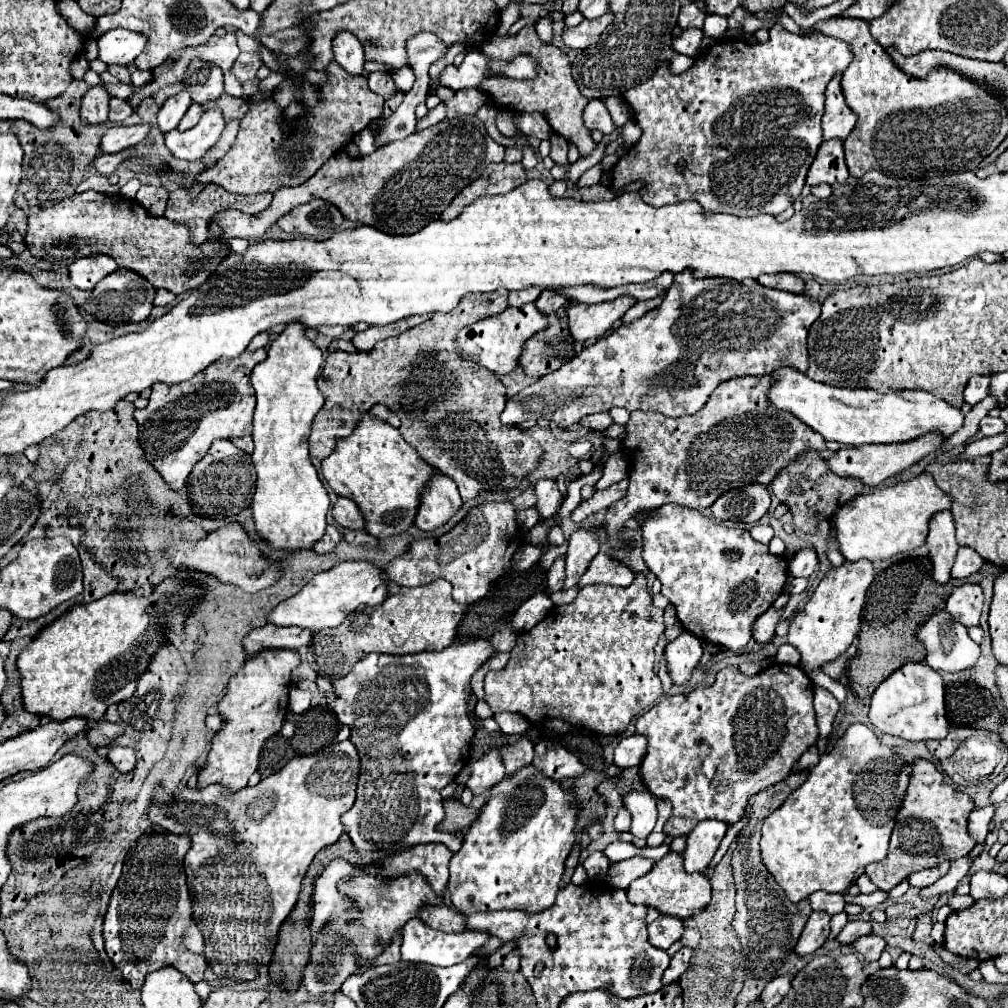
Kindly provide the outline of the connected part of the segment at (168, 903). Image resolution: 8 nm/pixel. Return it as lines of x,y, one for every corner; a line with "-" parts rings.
152,830
142,834
128,850
122,876
110,896
104,916
104,942
114,968
122,972
132,988
140,988
150,972
164,966
178,968
194,984
202,980
208,968
202,954
194,954
182,944
184,928
194,924
192,900
182,864
188,848
188,834
176,836
166,830

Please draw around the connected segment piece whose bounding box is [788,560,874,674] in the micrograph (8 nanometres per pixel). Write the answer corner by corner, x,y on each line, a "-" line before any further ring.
870,560
846,562
842,566
832,566
822,578
812,598
806,602
790,622
788,642
800,650
800,668
810,674
822,664
838,658
860,632
860,612
866,600
866,590
874,580
874,566

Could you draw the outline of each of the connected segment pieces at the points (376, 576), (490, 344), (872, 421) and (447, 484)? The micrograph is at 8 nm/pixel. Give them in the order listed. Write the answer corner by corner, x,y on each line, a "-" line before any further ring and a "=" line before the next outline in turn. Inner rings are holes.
342,562
328,572
316,574
296,596
288,598
272,610
268,622
276,626
298,626
310,630
322,630
338,626
358,606
382,604
388,596
388,580
382,578
384,570
372,562
=
524,304
518,308
506,308
502,314
478,320
472,326
466,326
456,336
456,352
462,360
472,360
494,374
510,374
518,366
518,358
524,342
534,336
538,330
544,330
548,316
542,314
534,304
=
780,368
774,372
776,382
770,388
770,402
778,410
788,410
812,430
820,432
824,440
834,440
846,446
860,444
896,444
910,442
918,436
936,432
944,438
952,436
964,426
964,414
952,408
942,398
922,390
898,390
878,394
876,390
846,390
814,382
794,368
=
436,470
434,478
430,480
430,486
426,486
424,490
420,510
416,516
416,526
424,532
432,532
444,526
460,510
460,506
462,498
454,482
440,470

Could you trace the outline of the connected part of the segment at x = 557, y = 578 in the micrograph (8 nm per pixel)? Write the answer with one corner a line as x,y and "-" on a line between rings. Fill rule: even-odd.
558,558
554,564
552,564
552,568
548,570
548,578
546,578
546,594
552,594
552,592
556,592
556,590
560,590
562,588
562,584
564,584
564,558

